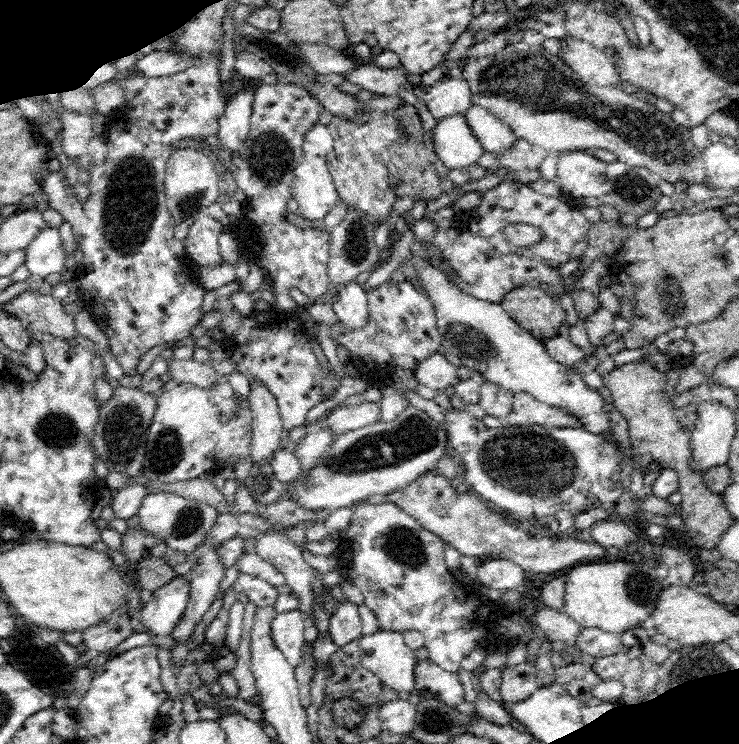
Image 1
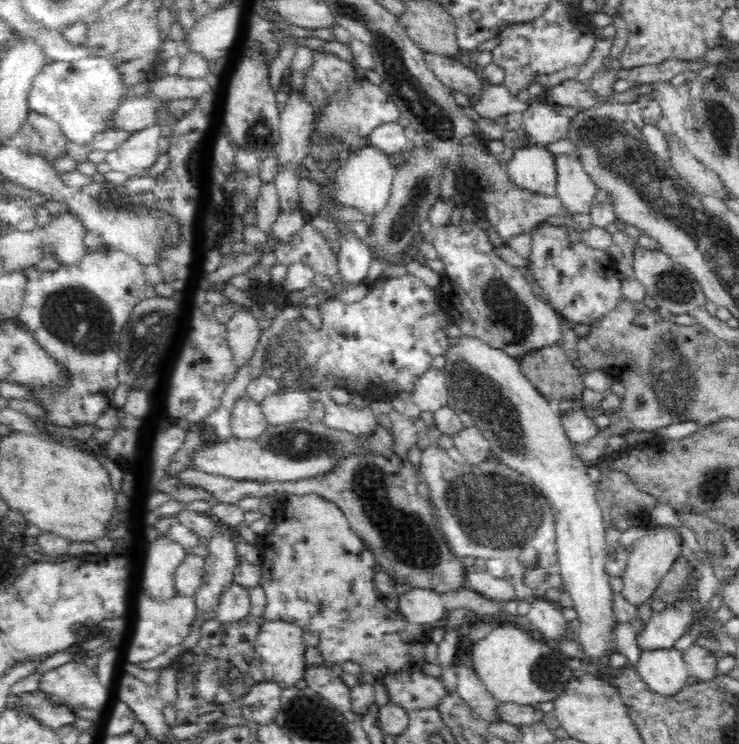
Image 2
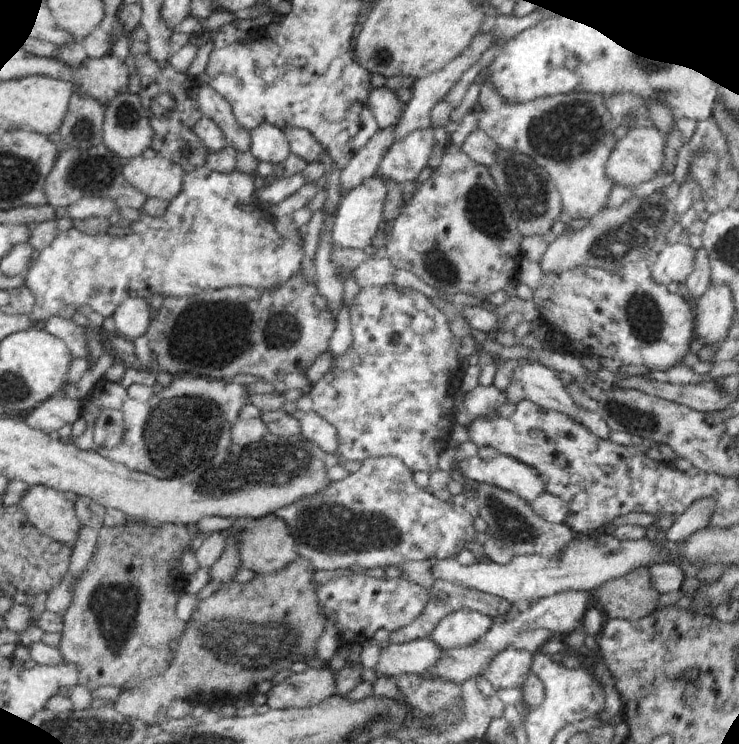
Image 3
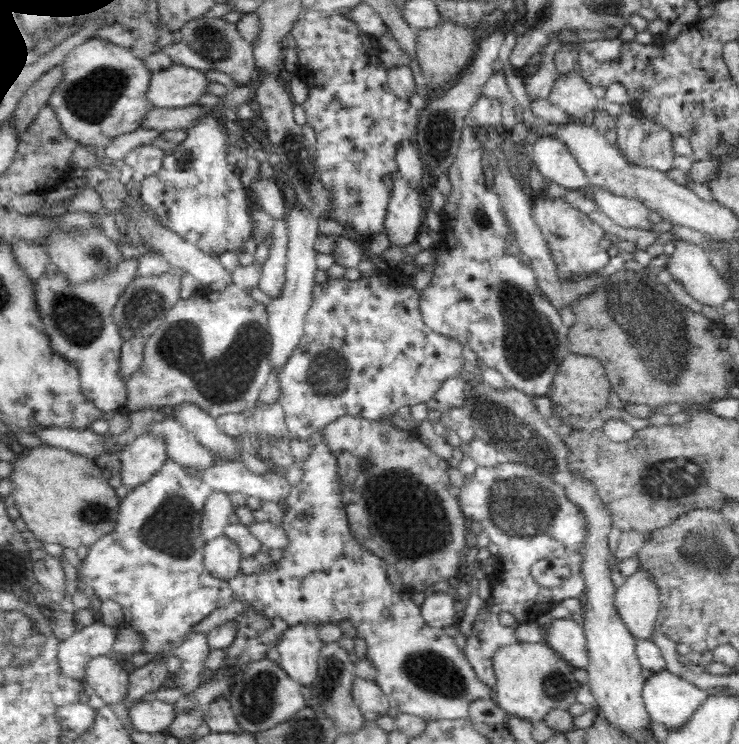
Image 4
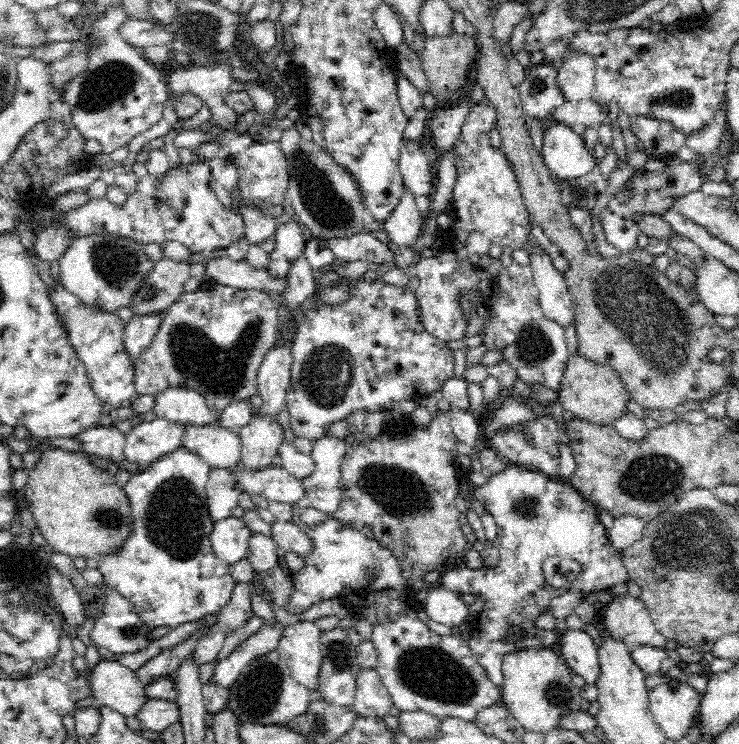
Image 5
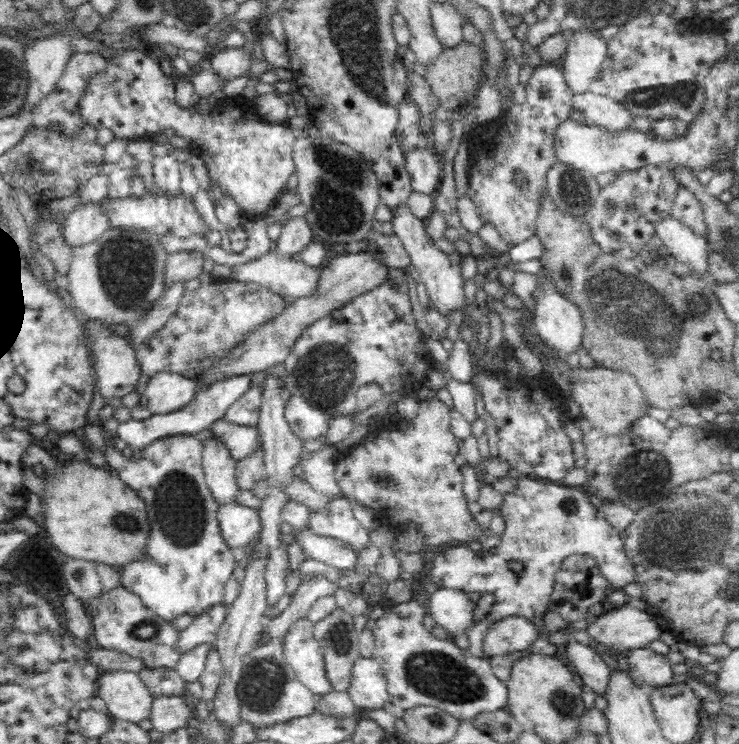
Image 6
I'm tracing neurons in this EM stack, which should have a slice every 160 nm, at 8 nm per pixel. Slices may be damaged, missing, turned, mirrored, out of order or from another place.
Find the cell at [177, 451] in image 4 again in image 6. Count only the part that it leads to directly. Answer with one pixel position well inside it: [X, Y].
[240, 441]

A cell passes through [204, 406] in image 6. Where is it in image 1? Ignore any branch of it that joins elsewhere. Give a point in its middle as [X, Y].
[167, 605]

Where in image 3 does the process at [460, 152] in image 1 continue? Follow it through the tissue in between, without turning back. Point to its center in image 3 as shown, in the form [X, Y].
[463, 628]

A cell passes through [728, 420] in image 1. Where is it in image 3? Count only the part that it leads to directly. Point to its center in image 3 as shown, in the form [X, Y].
[51, 513]

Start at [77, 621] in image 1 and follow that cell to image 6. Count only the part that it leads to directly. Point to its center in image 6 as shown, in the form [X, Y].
[91, 516]

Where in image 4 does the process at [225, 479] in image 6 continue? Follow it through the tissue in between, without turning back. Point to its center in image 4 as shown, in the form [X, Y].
[216, 520]

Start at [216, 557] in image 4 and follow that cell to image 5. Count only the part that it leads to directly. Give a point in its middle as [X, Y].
[231, 539]

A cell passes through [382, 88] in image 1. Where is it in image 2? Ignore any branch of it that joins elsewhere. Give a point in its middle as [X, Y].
[494, 100]

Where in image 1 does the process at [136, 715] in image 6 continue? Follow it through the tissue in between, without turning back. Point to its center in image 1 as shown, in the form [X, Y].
[202, 738]

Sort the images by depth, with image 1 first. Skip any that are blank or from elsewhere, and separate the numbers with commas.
1, 2, 3, 4, 5, 6

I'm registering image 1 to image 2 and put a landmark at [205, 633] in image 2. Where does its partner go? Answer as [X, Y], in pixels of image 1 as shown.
[319, 670]

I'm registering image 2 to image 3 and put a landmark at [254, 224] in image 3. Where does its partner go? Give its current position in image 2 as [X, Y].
[283, 542]

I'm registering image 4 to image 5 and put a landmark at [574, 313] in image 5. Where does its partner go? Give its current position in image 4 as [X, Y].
[574, 313]

